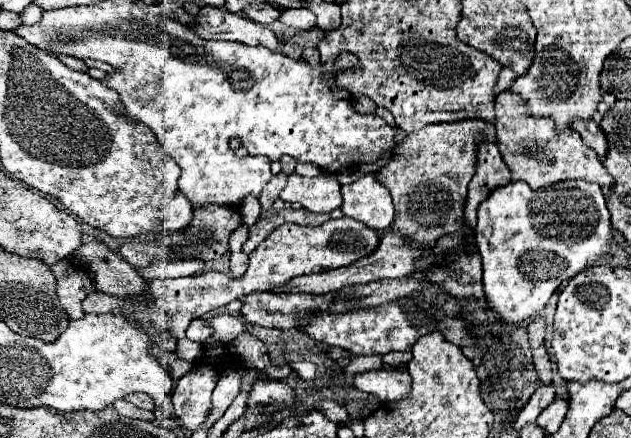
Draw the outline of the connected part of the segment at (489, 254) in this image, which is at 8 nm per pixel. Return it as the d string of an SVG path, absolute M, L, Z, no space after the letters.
M569 180L539 190L531 190L527 182L497 186L489 198L481 202L475 226L477 252L483 258L483 284L493 310L505 322L527 322L533 314L537 316L559 286L579 274L579 270L597 264L597 260L609 252L611 232L605 196L595 182Z

